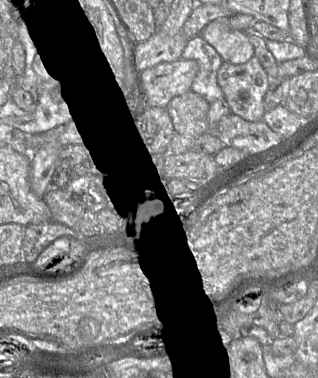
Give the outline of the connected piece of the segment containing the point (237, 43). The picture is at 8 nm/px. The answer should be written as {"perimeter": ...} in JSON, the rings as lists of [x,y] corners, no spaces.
{"perimeter":[[[228,17],[215,19],[201,31],[202,37],[218,52],[223,61],[242,64],[254,56],[248,32],[232,29]]]}

